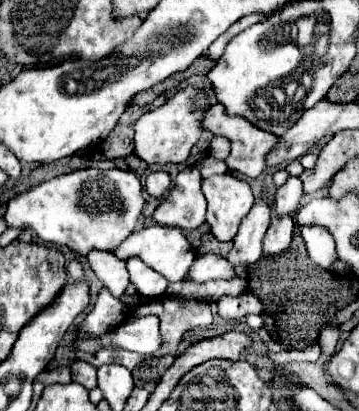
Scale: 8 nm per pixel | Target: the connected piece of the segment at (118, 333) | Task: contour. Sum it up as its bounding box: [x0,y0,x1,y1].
[77,318,161,356]

